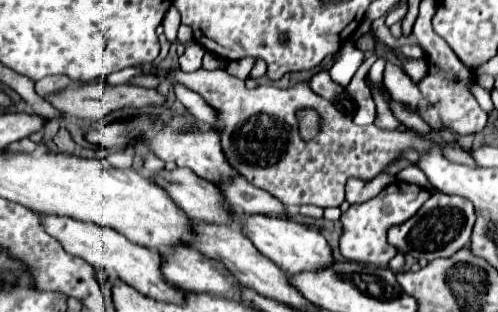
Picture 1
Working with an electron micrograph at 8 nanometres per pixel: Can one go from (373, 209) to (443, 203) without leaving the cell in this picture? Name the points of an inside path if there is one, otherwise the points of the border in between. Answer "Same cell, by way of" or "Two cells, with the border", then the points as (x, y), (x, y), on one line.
Two cells, with the border (399, 251), (387, 241), (388, 230), (392, 226), (402, 224), (402, 222), (409, 220), (414, 214), (417, 214), (418, 210), (430, 199), (431, 190)

